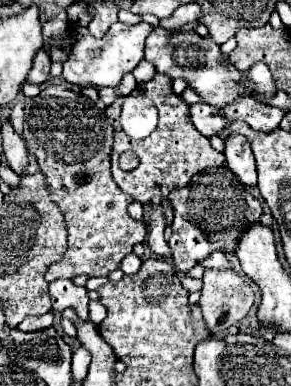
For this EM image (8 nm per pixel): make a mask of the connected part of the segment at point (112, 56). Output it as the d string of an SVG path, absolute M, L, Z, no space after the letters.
M114 23L102 39L94 39L86 27L78 27L72 37L72 53L64 61L62 79L72 87L116 87L126 73L132 73L144 59L144 41L150 35L152 25L138 23Z

